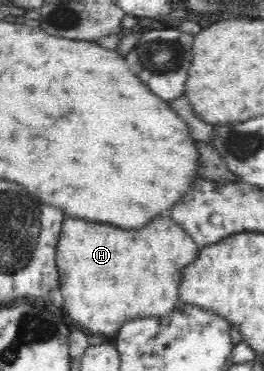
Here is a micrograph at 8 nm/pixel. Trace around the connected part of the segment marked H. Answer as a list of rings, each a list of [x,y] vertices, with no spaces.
[[[165,214],[161,218],[153,218],[141,230],[123,230],[105,223],[67,218],[56,246],[56,267],[64,298],[63,310],[67,318],[80,324],[82,330],[103,337],[116,334],[128,320],[169,314],[180,302],[179,282],[184,268],[197,258],[200,249],[191,236]]]

